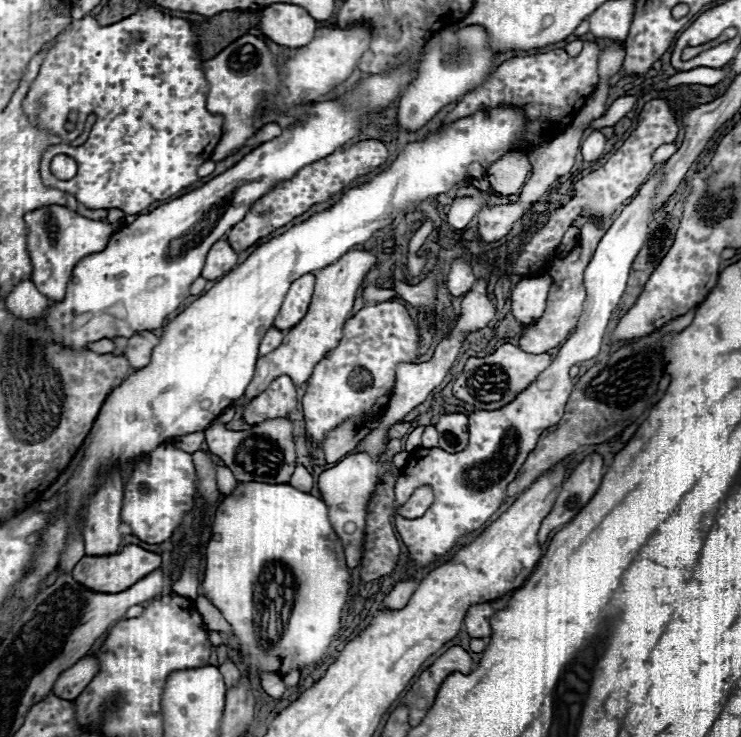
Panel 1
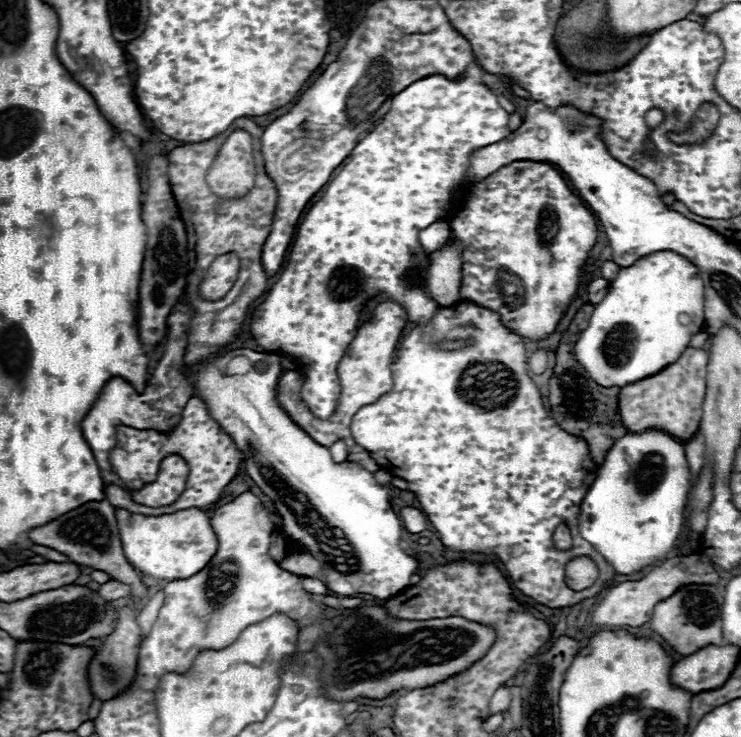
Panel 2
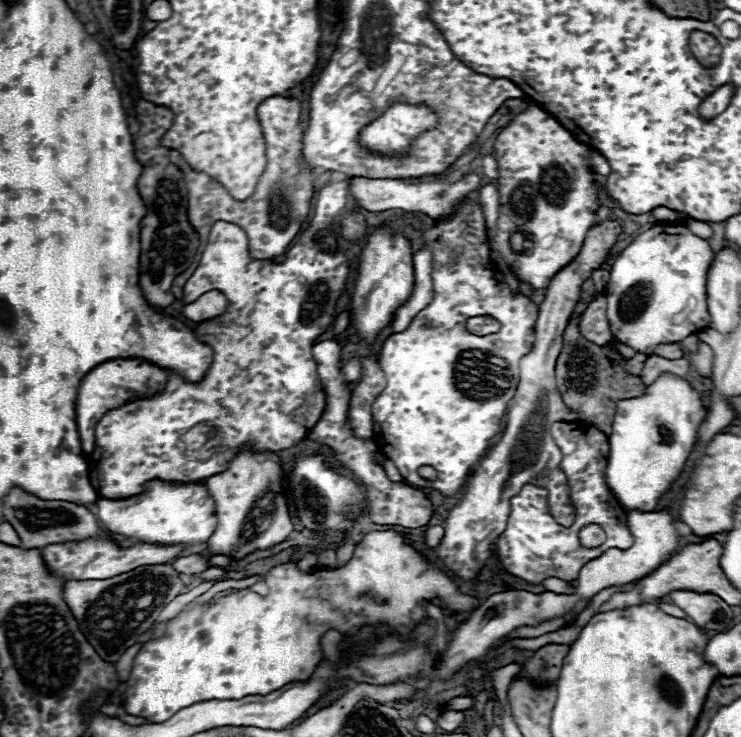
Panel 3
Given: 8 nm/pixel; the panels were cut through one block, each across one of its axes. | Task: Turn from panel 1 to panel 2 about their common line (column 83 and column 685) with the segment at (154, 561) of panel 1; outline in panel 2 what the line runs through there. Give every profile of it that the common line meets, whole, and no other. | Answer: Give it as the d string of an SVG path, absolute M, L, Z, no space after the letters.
M692 554L688 558L674 556L660 566L654 566L642 580L638 582L622 582L608 590L604 600L598 604L598 608L592 614L592 626L594 628L608 628L618 630L624 626L642 626L652 618L654 606L660 600L670 598L682 584L718 584L718 572L716 568L706 560L706 556Z

